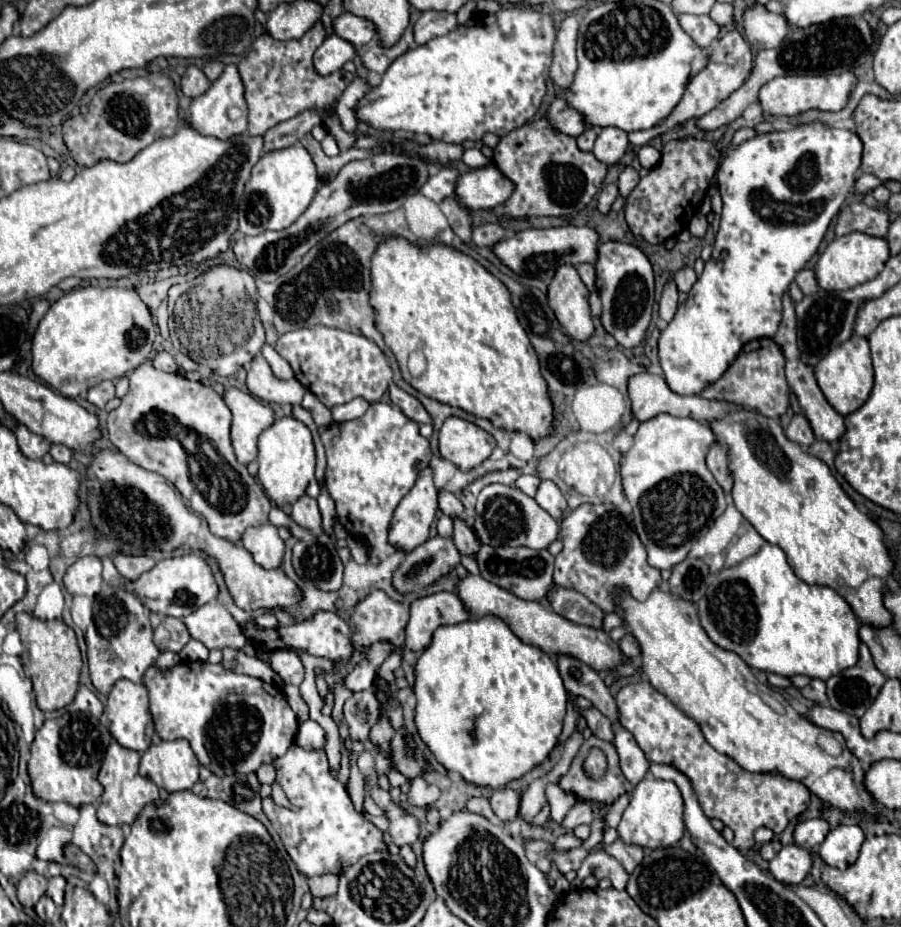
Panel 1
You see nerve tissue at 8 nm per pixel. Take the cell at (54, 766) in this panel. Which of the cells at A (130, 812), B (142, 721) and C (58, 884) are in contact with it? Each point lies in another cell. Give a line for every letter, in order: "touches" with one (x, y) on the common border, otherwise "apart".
A: touches (100, 767)
B: touches (109, 730)
C: apart

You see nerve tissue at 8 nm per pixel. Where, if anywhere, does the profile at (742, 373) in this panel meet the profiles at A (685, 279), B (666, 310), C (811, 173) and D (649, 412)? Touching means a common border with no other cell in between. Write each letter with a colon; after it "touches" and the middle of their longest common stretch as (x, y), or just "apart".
A: apart
B: apart
C: touches (734, 360)
D: touches (720, 400)

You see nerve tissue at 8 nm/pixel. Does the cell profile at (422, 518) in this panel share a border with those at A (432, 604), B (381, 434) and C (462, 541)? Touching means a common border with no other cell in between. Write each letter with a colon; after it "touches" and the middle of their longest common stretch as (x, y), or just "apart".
A: apart
B: touches (396, 507)
C: apart

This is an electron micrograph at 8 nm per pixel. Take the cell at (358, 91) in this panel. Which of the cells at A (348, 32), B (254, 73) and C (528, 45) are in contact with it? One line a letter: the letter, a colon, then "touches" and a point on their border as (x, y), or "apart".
A: apart
B: touches (336, 111)
C: touches (358, 102)

